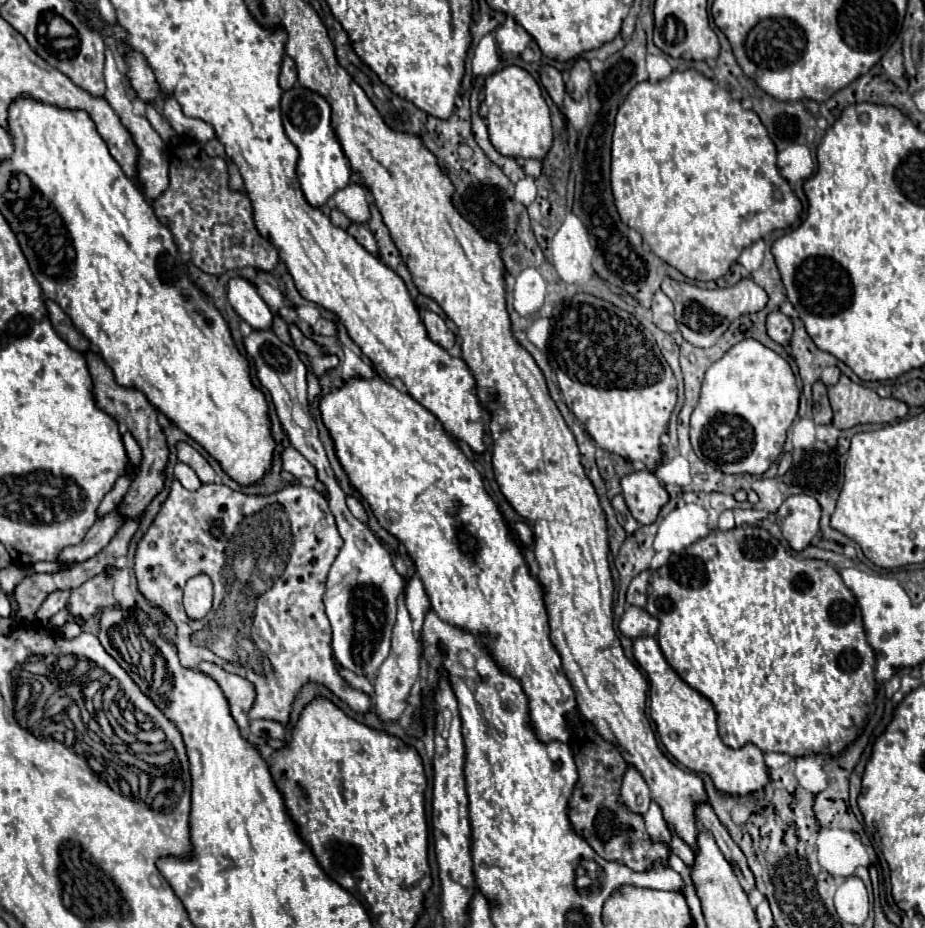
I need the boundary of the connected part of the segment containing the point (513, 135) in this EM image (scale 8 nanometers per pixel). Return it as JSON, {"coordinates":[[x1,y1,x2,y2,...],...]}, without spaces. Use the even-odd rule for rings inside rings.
{"coordinates":[[512,65,486,77,484,93,488,105,488,115,486,115,488,133,492,145,506,157,544,159,548,149,552,147,552,125,550,125,548,105,542,97,536,79,528,71]]}

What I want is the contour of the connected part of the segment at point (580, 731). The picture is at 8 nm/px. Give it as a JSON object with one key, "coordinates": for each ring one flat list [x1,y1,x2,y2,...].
{"coordinates":[[578,709,576,713,566,715,566,723,572,729,572,737,568,745,574,753,576,767,580,773,580,779,572,791,572,797,566,809,572,829,606,861,618,861,620,865,626,865,634,871,646,871,654,863,668,865,670,845,652,841,652,837,648,835,644,817,640,813,626,809,626,805,618,803,622,775,626,771,626,761,620,749,614,743,600,737,594,725,588,723]]}

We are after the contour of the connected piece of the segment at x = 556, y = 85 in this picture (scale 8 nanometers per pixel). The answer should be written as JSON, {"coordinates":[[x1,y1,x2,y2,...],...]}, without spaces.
{"coordinates":[[542,65,540,69,540,81,546,87,548,95,552,97,552,101,562,107,562,99,564,99,564,81,558,69,554,69,552,65]]}

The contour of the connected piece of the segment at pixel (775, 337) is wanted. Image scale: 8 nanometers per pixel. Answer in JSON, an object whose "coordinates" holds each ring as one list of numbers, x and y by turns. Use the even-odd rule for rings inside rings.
{"coordinates":[[774,311,774,313,768,313,766,317,766,331,768,331,768,337,780,345,788,345,790,337,792,337,792,321,780,313,780,311]]}

